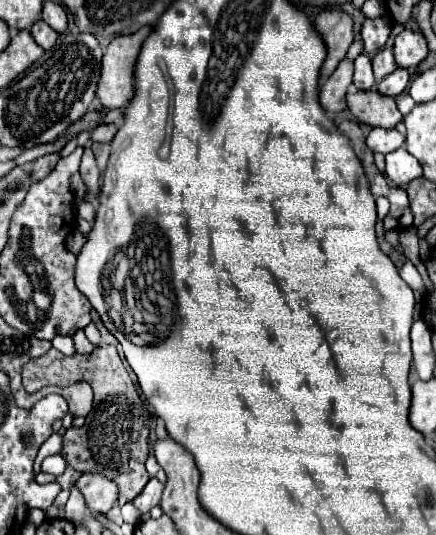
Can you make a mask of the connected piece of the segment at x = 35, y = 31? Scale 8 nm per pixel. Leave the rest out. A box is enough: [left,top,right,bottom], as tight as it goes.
[31,20,57,50]

